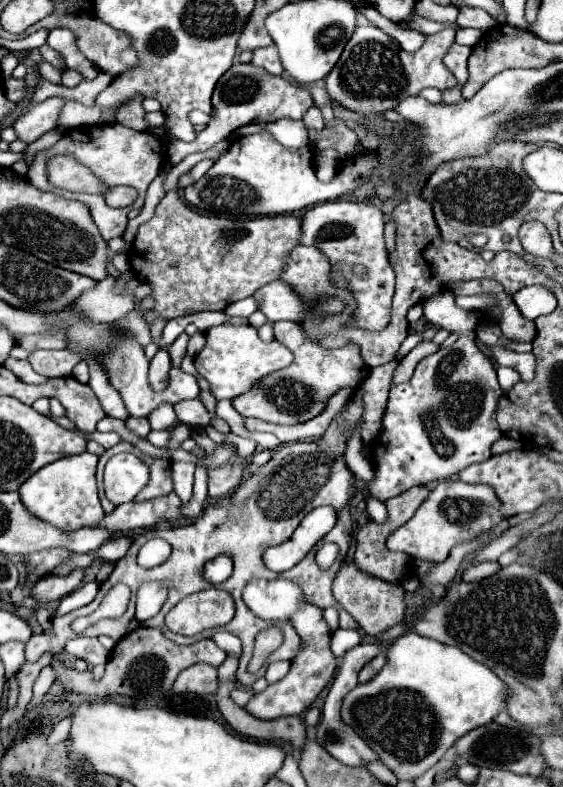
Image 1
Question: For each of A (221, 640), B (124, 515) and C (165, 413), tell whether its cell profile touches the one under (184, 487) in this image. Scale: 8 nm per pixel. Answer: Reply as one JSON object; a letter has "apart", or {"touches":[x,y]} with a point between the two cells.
{"A":"apart","B":{"touches":[178,496]},"C":"apart"}

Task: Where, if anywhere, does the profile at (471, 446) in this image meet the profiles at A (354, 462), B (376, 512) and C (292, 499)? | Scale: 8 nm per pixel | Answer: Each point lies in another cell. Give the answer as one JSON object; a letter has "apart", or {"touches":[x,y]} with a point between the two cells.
{"A":{"touches":[373,471]},"B":{"touches":[377,497]},"C":{"touches":[383,414]}}

